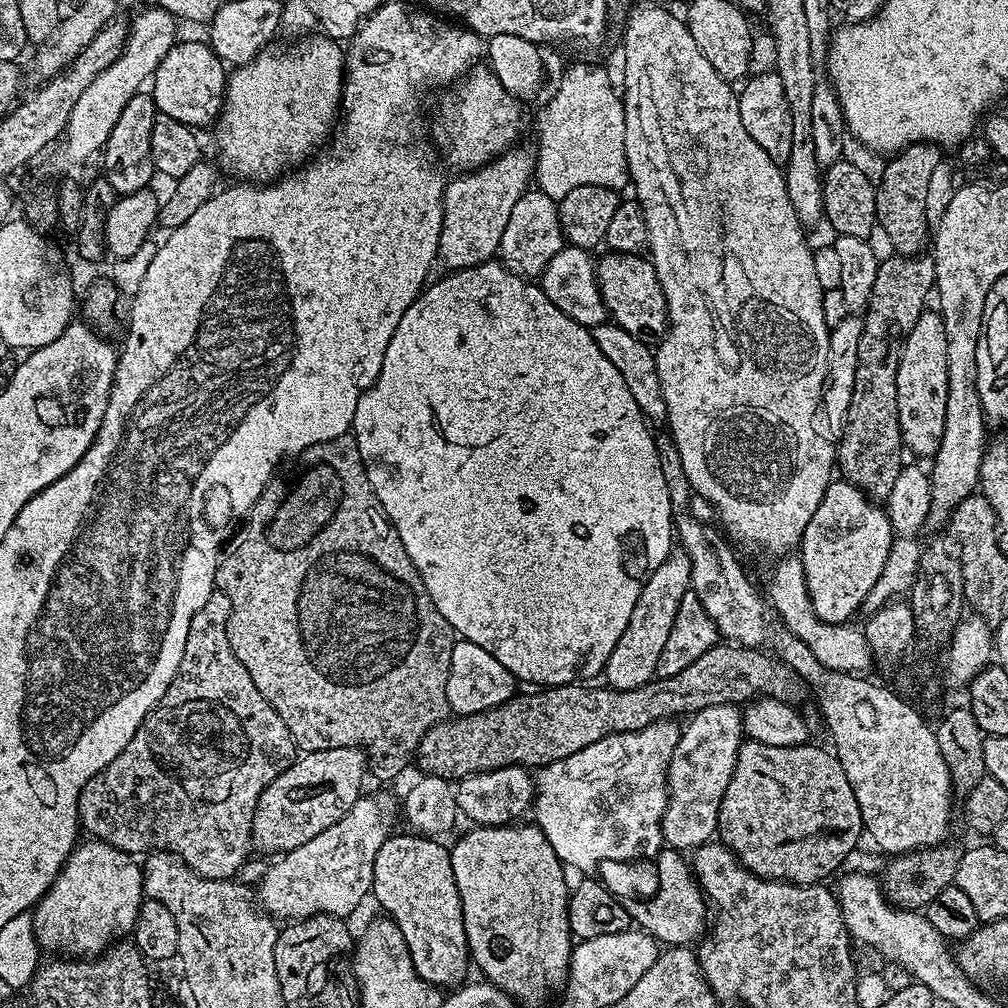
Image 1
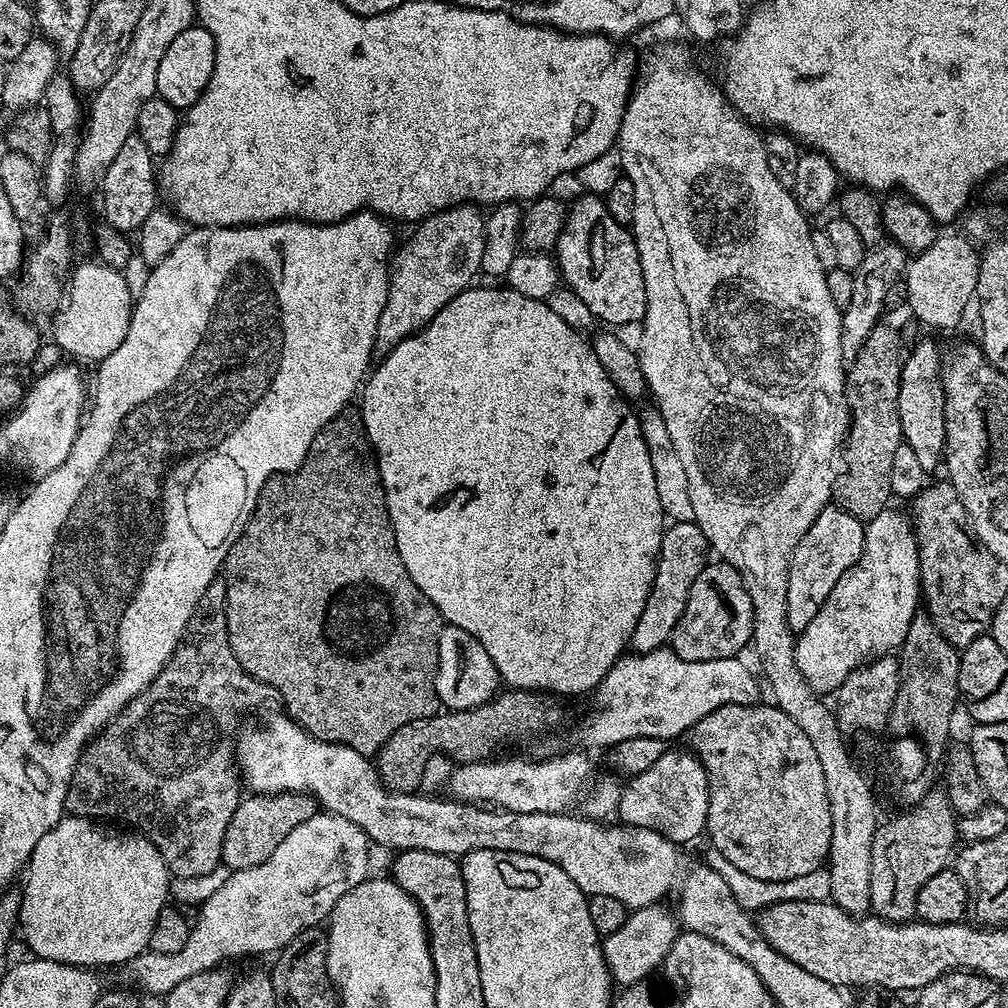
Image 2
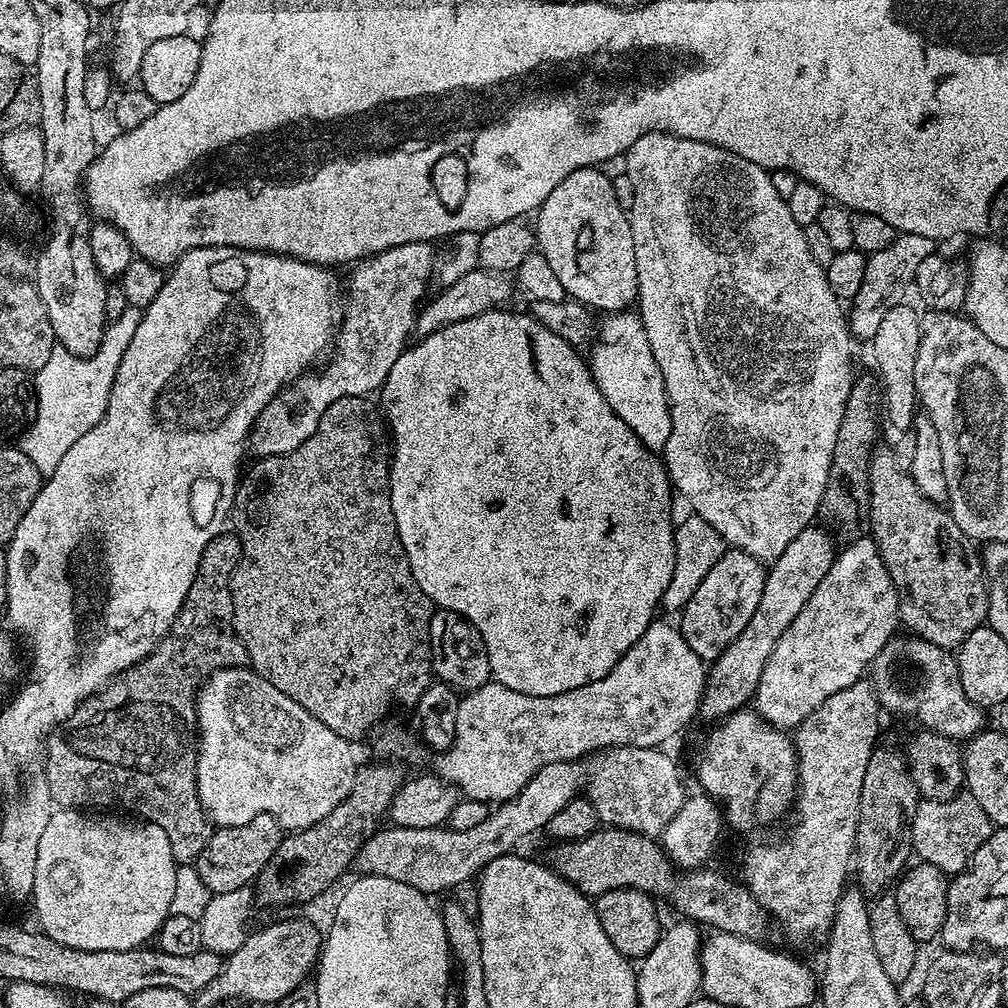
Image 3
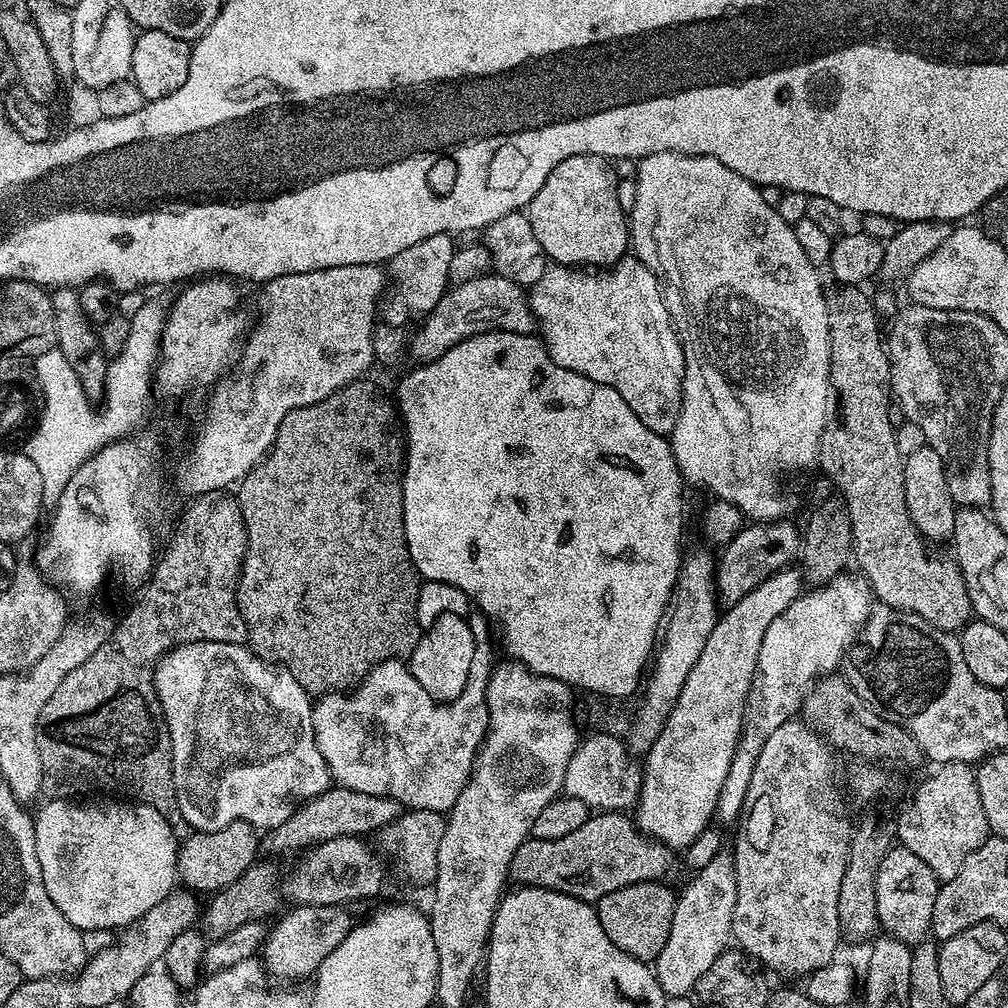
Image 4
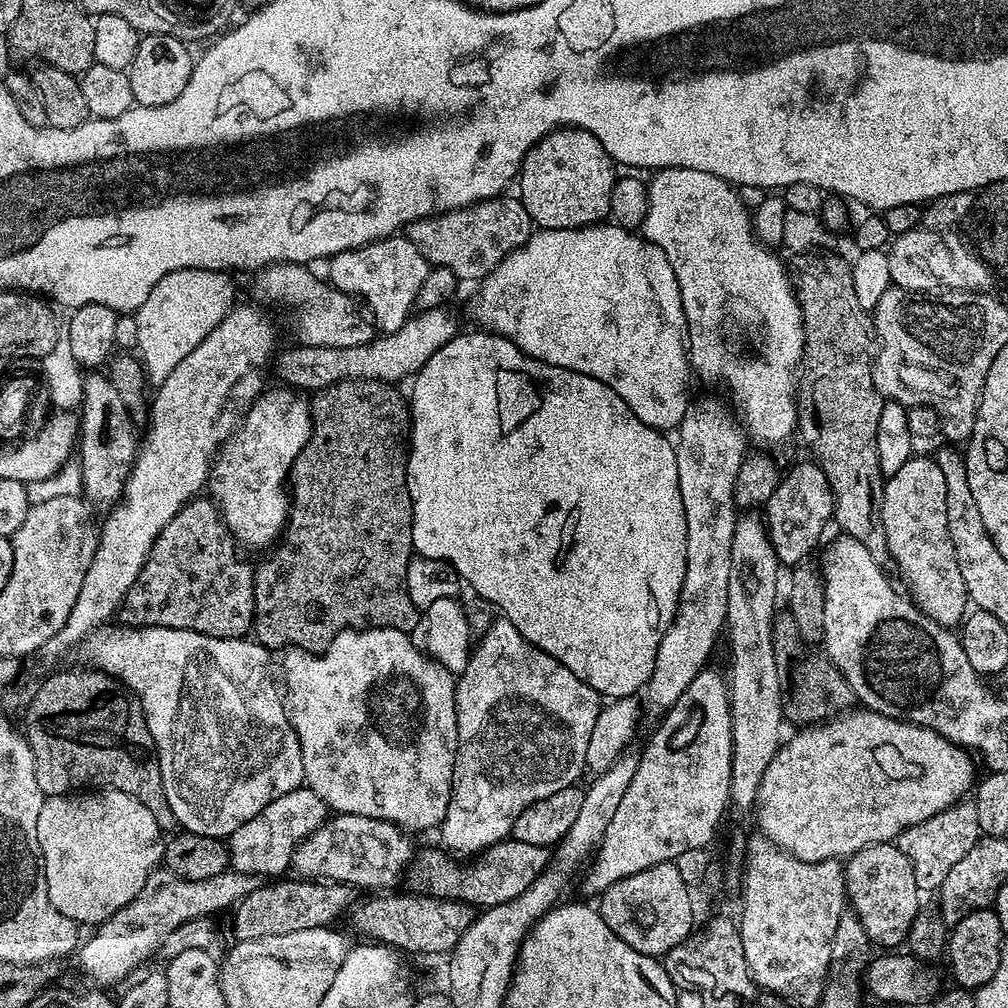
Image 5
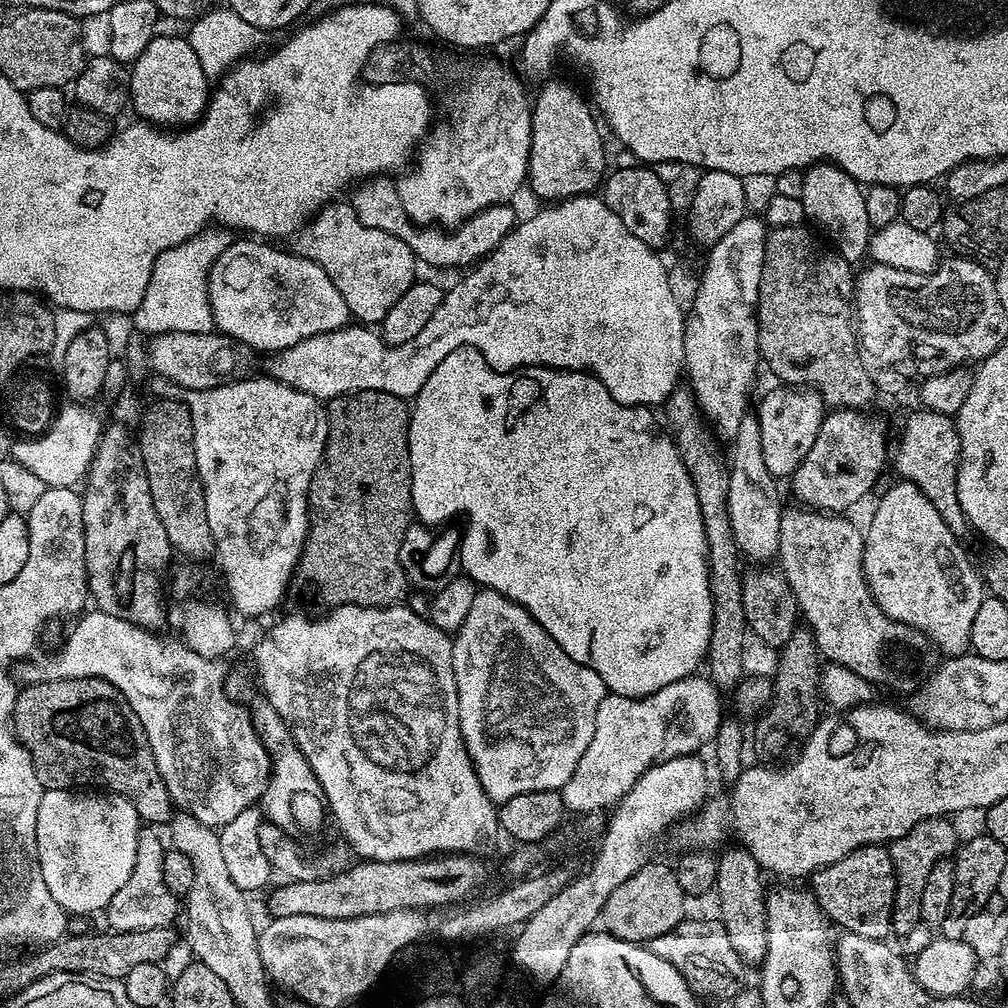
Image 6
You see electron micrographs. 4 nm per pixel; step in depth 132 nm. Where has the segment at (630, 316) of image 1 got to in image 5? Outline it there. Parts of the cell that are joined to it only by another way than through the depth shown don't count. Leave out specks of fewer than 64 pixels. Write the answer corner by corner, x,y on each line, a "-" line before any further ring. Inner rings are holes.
558,128
548,136
543,136
529,150
524,165
520,168
518,198
530,214
533,225
541,228
585,228
609,219
612,207
610,198
618,179
618,168
612,155
602,146
594,134
584,128

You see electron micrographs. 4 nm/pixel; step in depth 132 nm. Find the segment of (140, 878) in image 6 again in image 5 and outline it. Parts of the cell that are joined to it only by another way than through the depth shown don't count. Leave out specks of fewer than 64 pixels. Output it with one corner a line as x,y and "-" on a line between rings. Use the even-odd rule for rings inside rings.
163,866
157,867
139,894
110,919
102,921
93,931
96,933
85,944
83,941
79,945
80,968
96,983
93,985
104,990
111,989
111,984
122,983
143,960
150,959
155,952
157,955
166,938
178,930
182,922
212,916
223,908
231,909
257,886
257,877
235,870
218,874
205,884
202,880
184,880

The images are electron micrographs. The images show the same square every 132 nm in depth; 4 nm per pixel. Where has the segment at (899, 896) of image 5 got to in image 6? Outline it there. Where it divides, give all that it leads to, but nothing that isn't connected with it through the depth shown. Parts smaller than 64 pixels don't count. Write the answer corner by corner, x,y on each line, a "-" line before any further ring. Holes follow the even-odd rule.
862,844
858,850
846,854
846,858
838,858
838,862
812,873
810,891
837,929
862,934
862,938
887,941
893,931
895,882
889,849
879,844

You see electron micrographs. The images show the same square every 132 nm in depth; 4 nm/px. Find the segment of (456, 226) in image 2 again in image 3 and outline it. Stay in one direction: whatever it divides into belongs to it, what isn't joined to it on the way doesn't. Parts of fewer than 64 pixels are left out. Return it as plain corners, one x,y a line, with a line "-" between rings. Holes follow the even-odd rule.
406,242
406,246
394,246
390,250
382,250
373,256
367,256
351,269
351,271
353,270
352,281
349,284
347,281
346,284
343,319
340,321
334,341
334,351
327,363
323,365
325,368
317,376
305,374
297,380
293,380
287,391
283,393
282,398
271,400
264,407
262,414
256,420
256,425
252,428
250,437
251,451
253,448
257,452
255,454
257,457
281,456
290,450
298,450
298,446
302,446
302,442
306,442
306,438
310,438
310,434
314,434
314,430
318,426
326,406
330,406
330,402
338,402
338,398
347,396
371,397
373,394
379,393
386,382
386,374
390,374
394,362
398,362
398,358
404,353
405,347
409,343
408,335
410,337
413,335
416,316
419,315
426,300
424,291
427,290
431,280
433,283
434,269
438,264
438,252
437,249
432,248
435,247
431,243

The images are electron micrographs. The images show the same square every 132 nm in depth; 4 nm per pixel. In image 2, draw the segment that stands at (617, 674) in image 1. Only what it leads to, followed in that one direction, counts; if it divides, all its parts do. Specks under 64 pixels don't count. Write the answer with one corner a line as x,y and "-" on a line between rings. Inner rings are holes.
672,522
665,527
662,546
656,559
654,582
650,586
646,606
642,606
638,626
634,626
634,634
630,641
631,647
637,653
665,647
671,641
674,626
678,626
678,618
682,618
682,610
686,610
690,586
694,586
694,578
698,578
706,563
704,555
709,555
709,552
708,540
696,523

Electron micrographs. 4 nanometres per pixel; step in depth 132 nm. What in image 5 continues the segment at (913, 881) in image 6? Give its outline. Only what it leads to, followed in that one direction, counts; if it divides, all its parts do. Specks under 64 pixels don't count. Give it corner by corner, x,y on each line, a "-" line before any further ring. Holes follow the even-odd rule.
963,800
946,811
940,811
926,822
908,827
896,839
897,847
902,850
914,866
916,880
939,882
949,874
955,865
980,839
982,833
978,826
978,814
975,803

